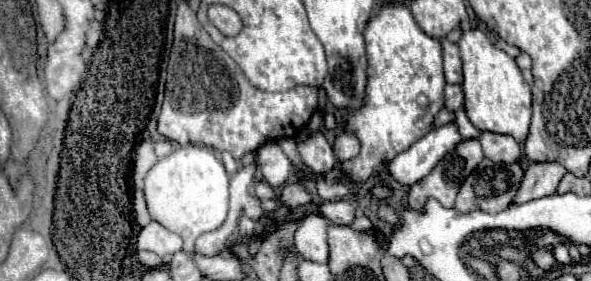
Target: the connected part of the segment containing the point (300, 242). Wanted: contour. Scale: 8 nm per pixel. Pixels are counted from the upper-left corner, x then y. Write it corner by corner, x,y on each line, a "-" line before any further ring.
311,213
303,219
303,223
295,233
295,247
303,259
315,263
327,263
329,257
327,227
329,221
319,213

